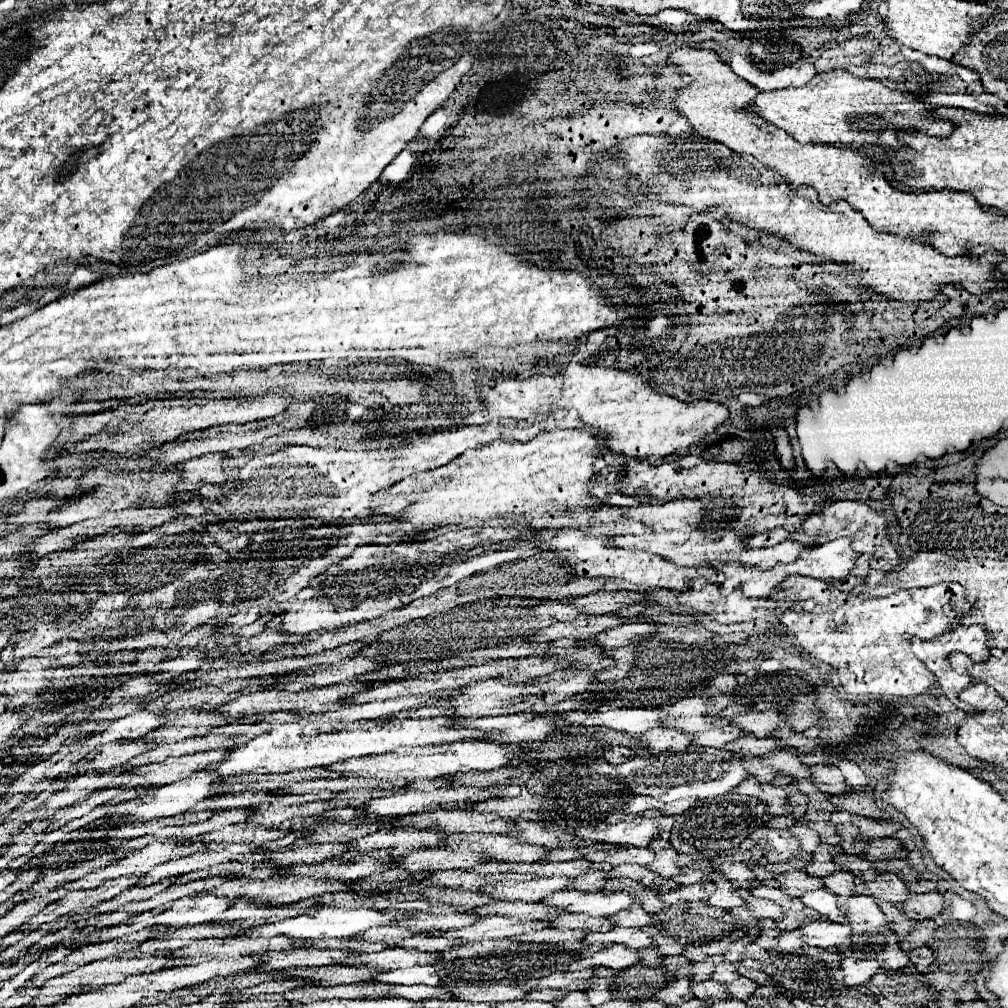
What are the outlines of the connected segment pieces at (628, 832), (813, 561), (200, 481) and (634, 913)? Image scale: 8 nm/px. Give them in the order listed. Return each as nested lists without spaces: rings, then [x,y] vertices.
[[[638,815],[632,821],[620,821],[608,825],[604,831],[578,831],[578,839],[592,839],[602,843],[626,843],[632,847],[650,847],[654,839],[660,837],[658,819]]]
[[[840,537],[836,541],[812,547],[798,561],[802,575],[810,575],[816,579],[844,579],[856,567],[858,557],[860,555],[852,551],[852,541]]]
[[[204,455],[200,459],[188,459],[182,465],[178,465],[180,471],[184,471],[182,481],[178,483],[176,491],[198,491],[206,483],[220,483],[220,461],[208,459],[214,455]]]
[[[632,905],[630,909],[616,913],[614,921],[618,927],[646,927],[656,923],[656,915],[644,911],[640,905]]]

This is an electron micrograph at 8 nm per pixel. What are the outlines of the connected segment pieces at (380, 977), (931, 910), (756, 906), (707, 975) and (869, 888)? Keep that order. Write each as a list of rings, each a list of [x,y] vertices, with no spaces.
[[[416,965],[412,969],[396,969],[396,971],[378,973],[374,981],[394,983],[394,985],[418,985],[418,983],[440,985],[442,983],[436,965]]]
[[[930,891],[930,893],[914,893],[904,905],[900,905],[914,921],[922,921],[922,919],[934,919],[936,915],[940,915],[944,911],[944,895],[938,891]]]
[[[740,889],[740,895],[748,901],[748,909],[754,913],[757,919],[772,918],[774,920],[780,918],[783,913],[782,907],[767,899],[758,899],[752,895],[750,889]]]
[[[711,958],[694,963],[691,971],[692,980],[695,982],[702,982],[710,979],[714,968],[715,964]]]
[[[882,873],[878,879],[874,879],[870,883],[860,881],[854,887],[854,893],[856,895],[870,895],[870,897],[884,899],[884,901],[890,901],[890,903],[904,903],[912,895],[908,883],[902,881],[894,873]]]

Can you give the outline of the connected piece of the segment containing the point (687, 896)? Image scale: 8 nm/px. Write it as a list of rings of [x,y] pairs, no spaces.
[[[708,881],[689,884],[682,886],[682,889],[676,891],[668,891],[662,893],[662,901],[666,901],[666,905],[676,905],[676,903],[699,902],[710,896],[716,887],[715,884]]]

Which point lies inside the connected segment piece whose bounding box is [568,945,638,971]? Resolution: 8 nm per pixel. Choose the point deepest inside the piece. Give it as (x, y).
(616, 956)

